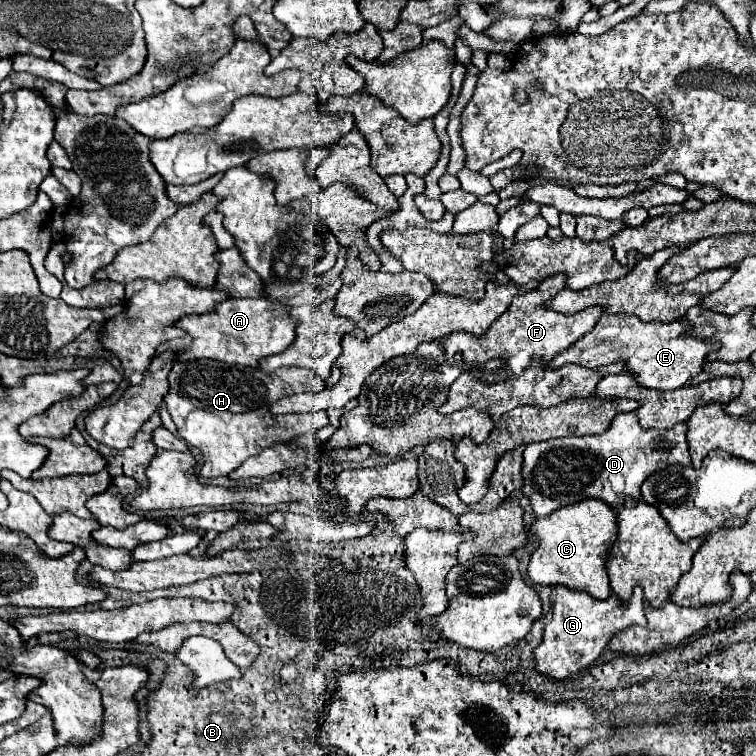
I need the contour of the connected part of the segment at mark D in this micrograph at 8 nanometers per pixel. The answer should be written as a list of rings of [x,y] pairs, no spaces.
[[[634,413],[616,415],[608,431],[588,437],[562,437],[526,445],[522,461],[524,485],[520,493],[530,499],[536,519],[552,511],[580,503],[584,499],[602,499],[612,509],[620,509],[626,497],[640,499],[642,483],[666,465],[690,465],[686,443],[686,425],[670,429],[642,429]]]

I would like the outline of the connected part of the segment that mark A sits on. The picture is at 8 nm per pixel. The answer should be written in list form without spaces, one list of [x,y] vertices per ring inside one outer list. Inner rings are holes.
[[[226,299],[218,303],[214,311],[202,315],[186,315],[172,325],[185,330],[188,337],[173,339],[160,345],[155,356],[172,350],[178,363],[194,359],[216,359],[234,365],[258,367],[260,359],[282,353],[292,345],[298,321],[288,317],[286,307],[270,307],[268,303],[262,303],[262,299]]]

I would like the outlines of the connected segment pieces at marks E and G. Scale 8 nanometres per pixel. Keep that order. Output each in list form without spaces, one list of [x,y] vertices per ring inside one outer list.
[[[604,315],[588,335],[578,339],[546,367],[556,369],[566,363],[580,363],[584,367],[596,369],[608,363],[622,361],[626,365],[626,371],[640,387],[658,391],[678,389],[702,371],[702,363],[710,353],[710,347],[706,347],[706,343],[698,343],[698,339],[690,339],[690,335],[686,335],[688,329],[690,327],[686,327],[686,321],[680,323],[678,331],[678,323],[644,323],[634,315]]]
[[[556,585],[552,589],[552,597],[554,597],[552,619],[544,627],[542,643],[534,649],[534,661],[536,661],[538,673],[548,675],[552,679],[568,679],[580,673],[582,669],[586,669],[590,663],[598,659],[600,651],[616,633],[632,625],[646,623],[640,587],[634,589],[626,607],[620,605],[616,595],[610,595],[606,601],[598,601],[584,591],[576,591],[564,585]]]

